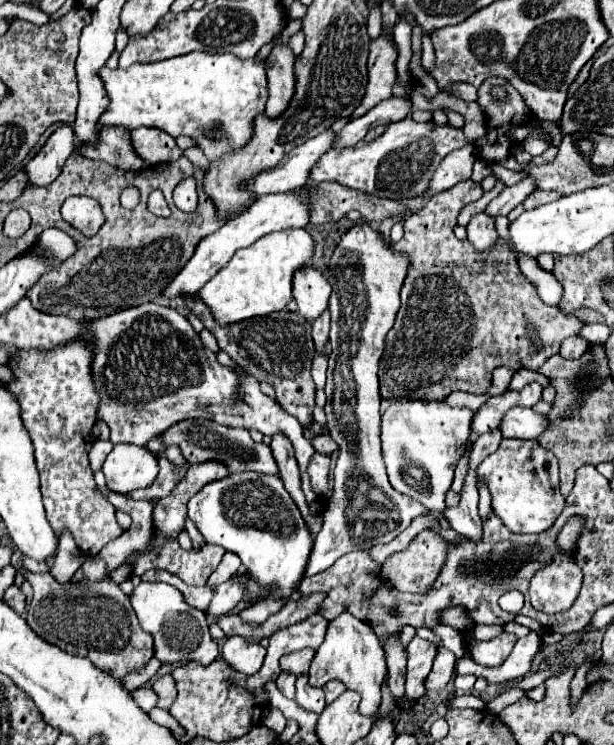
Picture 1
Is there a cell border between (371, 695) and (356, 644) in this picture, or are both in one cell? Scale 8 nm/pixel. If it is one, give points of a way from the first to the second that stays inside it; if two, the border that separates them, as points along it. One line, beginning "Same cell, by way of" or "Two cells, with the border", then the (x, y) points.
Same cell, by way of (359, 664)

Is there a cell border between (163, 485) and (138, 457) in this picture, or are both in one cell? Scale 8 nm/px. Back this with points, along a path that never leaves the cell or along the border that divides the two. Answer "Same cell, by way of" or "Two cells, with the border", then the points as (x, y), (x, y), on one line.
Two cells, with the border (128, 495), (131, 492), (134, 492), (135, 490), (143, 489), (153, 484), (155, 478), (157, 478), (159, 473), (157, 455)

